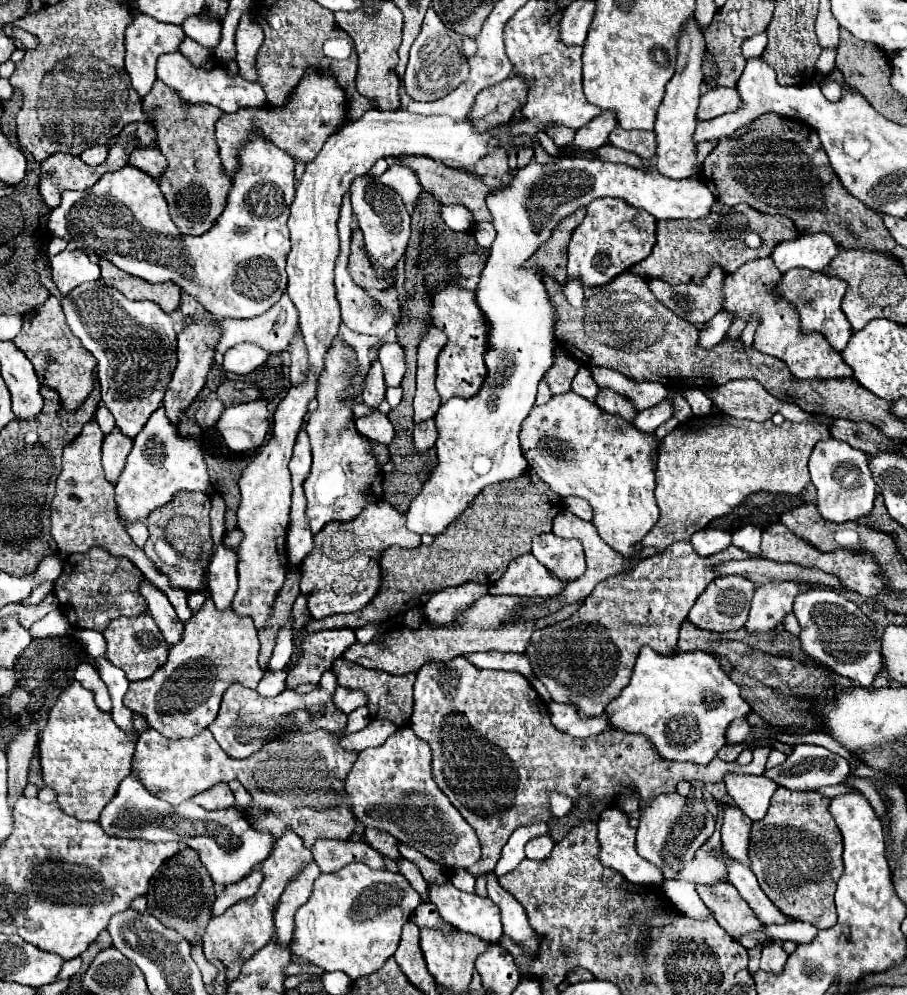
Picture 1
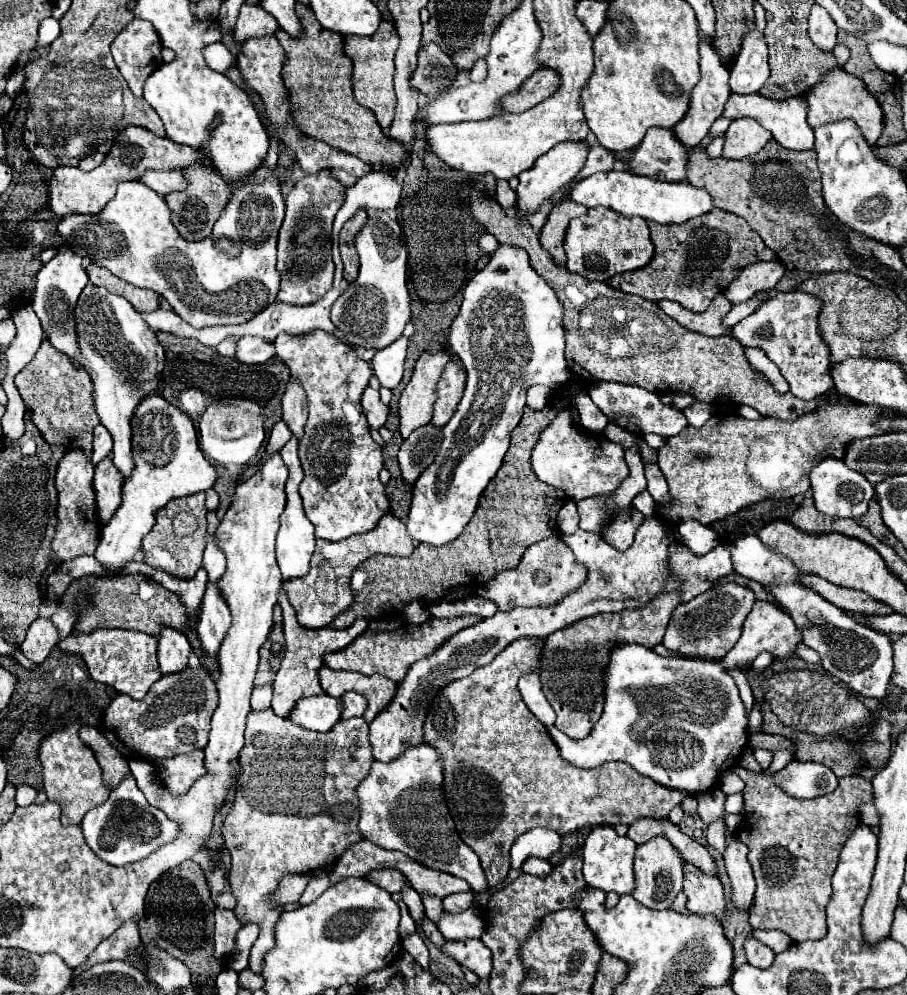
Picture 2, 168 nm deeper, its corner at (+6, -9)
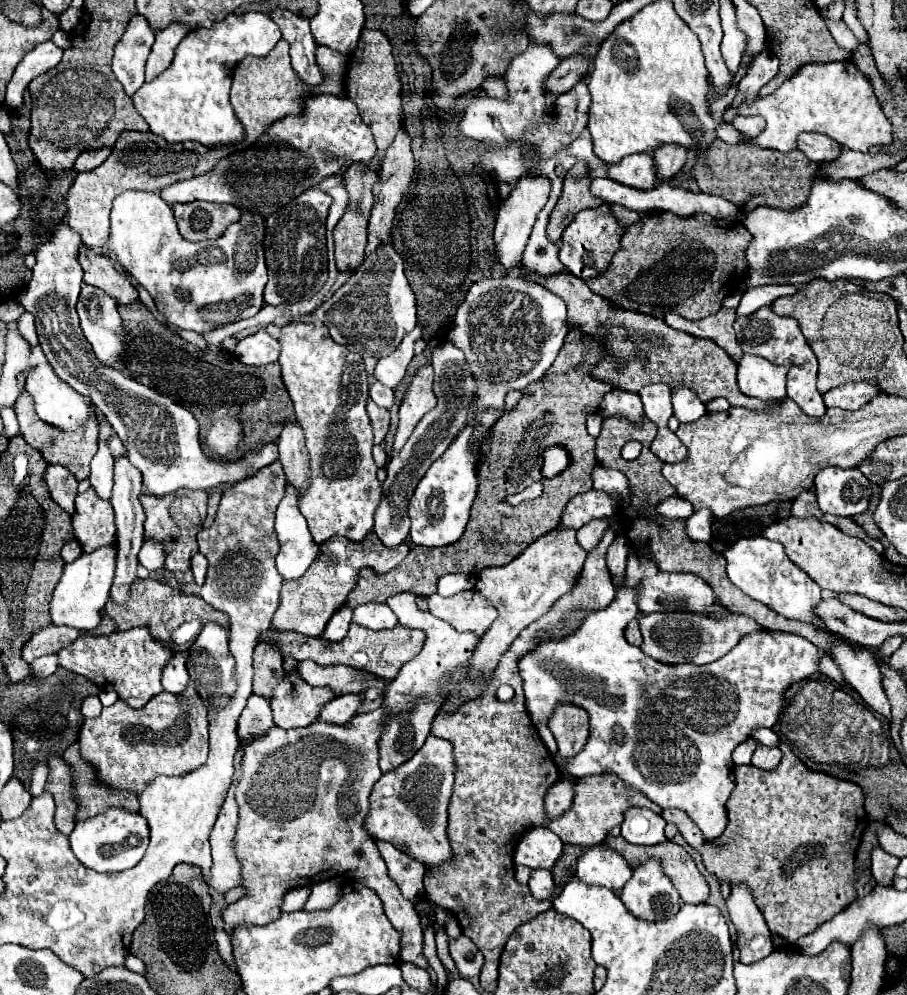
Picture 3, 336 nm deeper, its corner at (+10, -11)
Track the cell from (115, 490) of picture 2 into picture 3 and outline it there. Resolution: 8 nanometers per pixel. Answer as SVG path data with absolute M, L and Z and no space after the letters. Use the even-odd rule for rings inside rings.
M94 488L78 494L76 514L72 516L74 536L84 552L112 544L116 538L116 524L110 500L102 500Z

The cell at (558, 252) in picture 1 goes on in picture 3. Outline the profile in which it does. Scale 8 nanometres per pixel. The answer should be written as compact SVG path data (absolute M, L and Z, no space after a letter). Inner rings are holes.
M576 164L576 168L572 168L572 172L568 172L568 176L564 178L564 188L562 188L560 200L550 214L550 222L548 222L548 230L546 230L550 242L556 244L562 238L564 228L574 220L576 212L580 212L584 208L596 208L602 202L592 196L588 184L590 184L588 172L584 172L584 168L580 168L580 164Z

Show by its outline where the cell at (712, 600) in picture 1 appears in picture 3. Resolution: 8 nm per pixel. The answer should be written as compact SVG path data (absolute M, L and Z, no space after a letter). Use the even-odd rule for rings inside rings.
M656 612L656 614L640 616L638 622L644 636L642 650L648 656L664 664L690 662L698 666L722 658L740 642L742 636L758 628L758 624L750 616L738 614L738 612L728 612L720 620L706 614L696 614L696 612Z

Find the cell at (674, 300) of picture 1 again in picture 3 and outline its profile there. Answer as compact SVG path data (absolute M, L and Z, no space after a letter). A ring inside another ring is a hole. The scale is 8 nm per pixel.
M720 308L716 314L708 316L708 318L702 318L698 322L692 322L692 320L686 320L682 316L676 316L676 314L666 314L664 316L666 324L676 328L676 330L682 330L682 332L688 332L692 336L698 336L698 338L710 338L714 340L720 348L724 348L728 352L728 356L732 356L736 362L740 360L742 356L742 348L740 344L736 342L736 334L734 334L734 320L736 320L736 310L732 308Z

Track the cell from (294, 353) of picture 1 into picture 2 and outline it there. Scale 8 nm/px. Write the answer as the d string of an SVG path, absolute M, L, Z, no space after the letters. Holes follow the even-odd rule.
M290 378L288 390L282 398L282 420L288 424L290 432L300 440L304 436L304 426L308 420L308 408L304 400L304 390L300 390L300 382Z

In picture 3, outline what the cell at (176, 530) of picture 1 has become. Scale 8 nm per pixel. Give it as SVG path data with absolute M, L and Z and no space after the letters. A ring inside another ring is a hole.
M180 490L162 498L142 494L140 502L146 512L144 522L144 538L156 540L164 546L164 570L168 572L188 572L192 554L198 552L196 534L202 530L202 522L206 518L206 500L208 494L204 490Z

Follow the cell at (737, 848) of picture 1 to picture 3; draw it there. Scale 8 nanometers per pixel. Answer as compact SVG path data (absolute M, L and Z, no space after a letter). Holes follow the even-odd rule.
M744 882L732 884L732 892L726 898L726 908L732 924L738 930L736 948L740 950L740 962L752 964L766 958L772 946L772 934L764 922L762 912L754 904L754 896Z

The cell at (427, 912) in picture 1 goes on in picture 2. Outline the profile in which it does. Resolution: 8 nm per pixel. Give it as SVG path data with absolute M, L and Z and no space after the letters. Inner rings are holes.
M470 938L460 942L446 942L442 946L442 952L452 956L462 966L470 968L480 978L488 978L492 972L492 952L484 946L482 940Z

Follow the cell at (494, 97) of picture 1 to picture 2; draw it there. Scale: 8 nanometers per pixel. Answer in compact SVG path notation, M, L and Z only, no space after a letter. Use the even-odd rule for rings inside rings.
M540 68L538 72L532 74L524 82L524 86L518 90L518 94L506 96L504 102L504 112L524 112L530 110L532 106L540 104L544 98L550 98L560 86L558 74L550 68Z

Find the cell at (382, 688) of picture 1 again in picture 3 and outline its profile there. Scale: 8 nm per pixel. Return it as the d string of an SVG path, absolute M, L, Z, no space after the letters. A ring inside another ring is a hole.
M304 660L298 662L298 670L310 686L326 686L336 694L362 694L368 688L378 688L382 692L386 690L386 682L382 678L360 678L362 670L352 670L348 666L316 666L312 660Z

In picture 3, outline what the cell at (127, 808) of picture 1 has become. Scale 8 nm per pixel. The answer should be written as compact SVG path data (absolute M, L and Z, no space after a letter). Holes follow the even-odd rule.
M108 808L100 816L76 822L68 840L74 848L76 858L80 858L84 866L96 872L122 872L142 860L150 840L150 826L140 812L132 812L126 808Z

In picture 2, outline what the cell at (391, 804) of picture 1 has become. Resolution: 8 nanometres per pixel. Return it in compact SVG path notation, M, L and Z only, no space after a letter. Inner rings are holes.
M432 744L408 748L388 764L374 762L370 774L358 786L362 806L358 828L366 840L386 850L400 850L428 868L458 876L470 884L472 892L484 892L488 890L484 870L474 850L468 848L456 832L442 794L442 782L444 764Z

